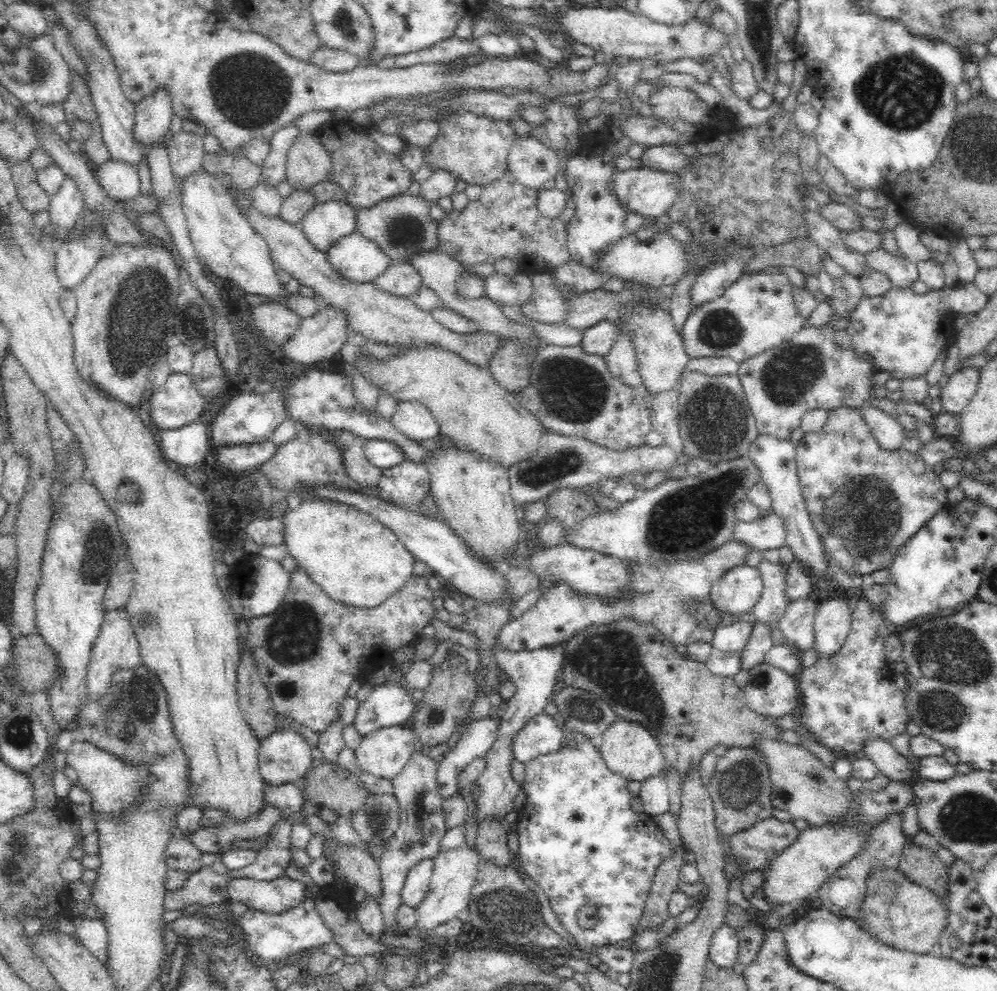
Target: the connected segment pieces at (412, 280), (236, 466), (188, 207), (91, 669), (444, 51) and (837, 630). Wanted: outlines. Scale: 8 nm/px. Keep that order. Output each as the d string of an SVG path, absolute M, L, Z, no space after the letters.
M392 262L372 283L376 288L388 294L397 297L410 297L420 288L423 281L419 274L410 269L409 265Z
M269 439L258 444L214 446L220 464L224 464L226 470L232 470L234 473L268 462L276 454L278 447Z
M202 168L182 180L181 207L199 258L216 276L230 280L245 293L266 296L270 303L286 305L291 294L286 292L284 283L276 275L278 268L271 259L267 243L242 214L238 203L222 185L220 177L208 175Z
M126 609L112 610L105 614L102 630L96 637L96 642L92 646L91 658L88 660L85 686L88 701L98 700L108 692L108 686L112 682L112 674L116 670L136 669L143 664L144 661L140 656L140 642L135 635Z
M455 35L443 41L437 42L430 48L398 55L396 57L384 57L375 62L378 68L408 68L418 64L440 64L442 62L453 63L457 58L473 55L479 48L472 44L471 39L458 39Z
M826 600L817 604L814 620L814 649L818 659L830 658L846 643L851 630L852 613L844 600Z

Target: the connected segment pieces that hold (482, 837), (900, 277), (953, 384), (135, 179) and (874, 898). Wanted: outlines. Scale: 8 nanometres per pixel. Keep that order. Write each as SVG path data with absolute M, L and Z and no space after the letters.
M488 818L478 824L477 852L481 859L495 866L509 866L512 861L508 850L507 832L503 829L498 818Z
M880 248L870 250L865 257L867 266L888 275L893 287L909 288L919 278L915 263L904 256L893 256Z
M964 367L955 372L948 385L939 394L944 407L944 413L961 413L968 402L972 400L979 386L980 369Z
M110 162L94 168L94 179L109 199L129 201L140 194L140 182L137 168L132 164Z
M877 869L868 874L865 897L857 912L858 926L868 934L896 950L926 954L939 942L941 932L947 927L949 909L929 888L909 881L900 871Z

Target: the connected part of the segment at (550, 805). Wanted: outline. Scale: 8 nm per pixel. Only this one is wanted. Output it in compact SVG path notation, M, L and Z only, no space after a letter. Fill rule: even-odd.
M585 739L580 744L566 740L563 747L556 752L546 753L536 756L532 760L524 763L525 777L520 785L526 792L526 802L523 807L517 811L517 838L519 840L519 859L523 866L523 871L539 884L549 898L549 904L560 921L560 924L570 932L570 936L576 940L579 948L592 948L592 946L616 945L620 940L630 938L634 932L637 932L637 926L643 915L645 902L651 891L651 886L655 877L656 870L660 864L671 854L670 841L664 837L662 829L655 824L652 819L645 815L632 811L630 799L633 796L628 791L627 780L620 774L612 772L604 762L600 754L598 741ZM582 906L594 906L597 910L598 921L591 928L581 928L578 924L578 910Z

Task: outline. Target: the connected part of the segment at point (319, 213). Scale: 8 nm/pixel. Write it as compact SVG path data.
M346 200L316 203L300 220L306 239L322 253L357 229L357 213Z

